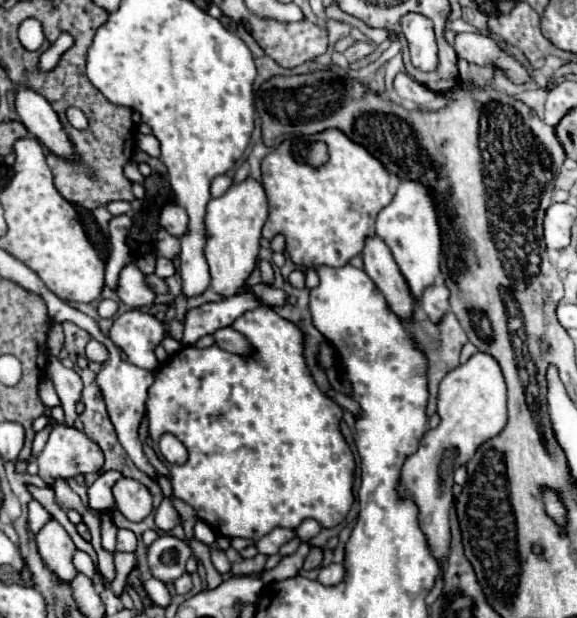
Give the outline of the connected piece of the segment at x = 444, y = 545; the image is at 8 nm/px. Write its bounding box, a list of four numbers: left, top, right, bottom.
[399,352,507,560]

